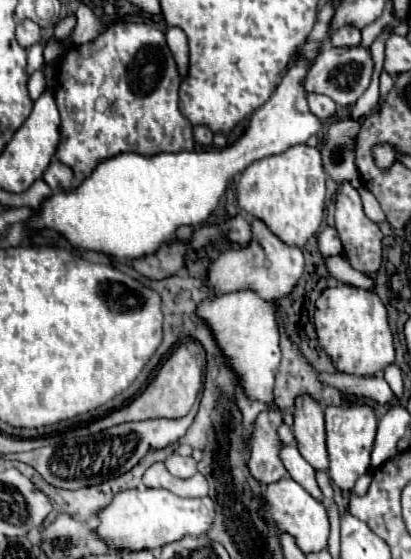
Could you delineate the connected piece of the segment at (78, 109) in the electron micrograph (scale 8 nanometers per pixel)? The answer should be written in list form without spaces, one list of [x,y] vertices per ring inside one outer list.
[[[136,22],[116,24],[100,34],[100,38],[84,46],[74,46],[60,62],[56,76],[54,94],[62,116],[62,144],[56,152],[56,160],[68,164],[74,170],[76,180],[82,182],[100,162],[124,152],[152,156],[160,152],[194,150],[196,144],[192,138],[192,124],[178,108],[178,86],[178,66],[168,50],[166,34],[156,26]]]

